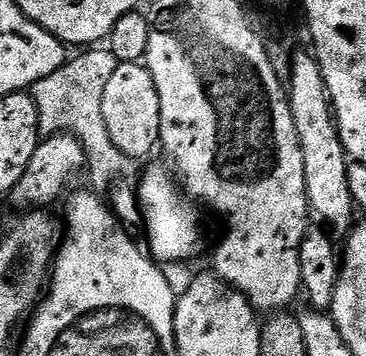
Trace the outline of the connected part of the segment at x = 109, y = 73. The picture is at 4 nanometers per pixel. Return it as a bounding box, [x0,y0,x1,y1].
[29,47,126,194]

